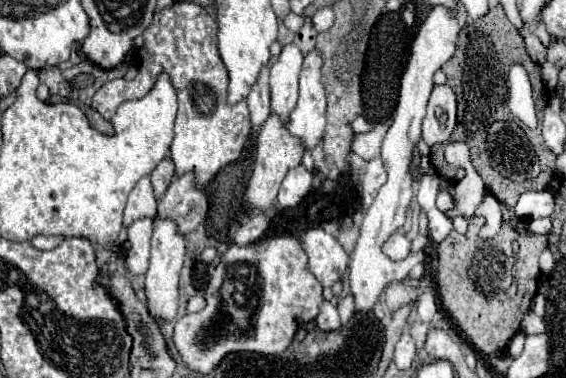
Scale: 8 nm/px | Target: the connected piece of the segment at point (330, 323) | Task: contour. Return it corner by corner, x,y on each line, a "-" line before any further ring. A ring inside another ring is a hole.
323,302
323,306
321,306
321,314
317,316
315,324
317,324
317,328
319,328
321,332
339,330
339,328
341,328
341,322
339,322
337,308
335,308
331,302

